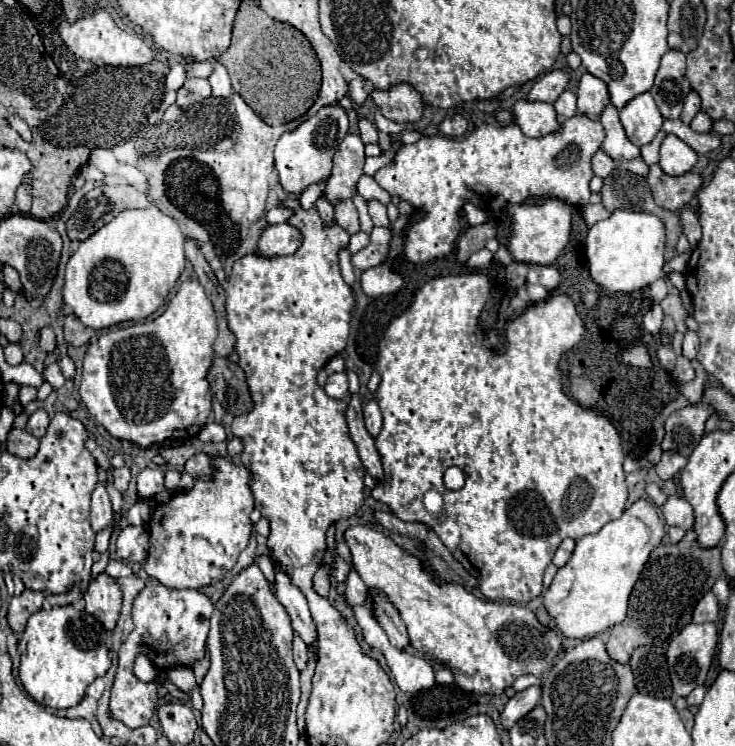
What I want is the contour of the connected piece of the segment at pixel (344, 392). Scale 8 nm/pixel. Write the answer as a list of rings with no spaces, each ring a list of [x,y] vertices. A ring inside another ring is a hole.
[[[345,372],[331,374],[331,376],[327,378],[325,392],[327,392],[327,396],[331,396],[331,398],[345,400],[345,398],[349,396],[349,390],[347,390],[347,376],[345,376]]]

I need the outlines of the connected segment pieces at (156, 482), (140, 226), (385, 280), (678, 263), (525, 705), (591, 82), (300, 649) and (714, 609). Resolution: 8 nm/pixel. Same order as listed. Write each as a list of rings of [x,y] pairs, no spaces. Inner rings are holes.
[[[147,466],[137,476],[137,492],[141,498],[153,498],[155,494],[163,492],[163,472],[157,466]]]
[[[153,204],[145,210],[125,210],[101,230],[97,230],[91,238],[81,242],[75,254],[69,258],[65,270],[63,302],[85,326],[93,330],[109,328],[129,320],[145,320],[165,302],[165,296],[175,286],[181,270],[185,268],[183,242],[185,238],[179,230],[179,224],[171,216],[161,214]]]
[[[381,264],[377,268],[369,268],[361,276],[361,288],[367,296],[389,296],[403,288],[401,274],[389,270],[387,264]]]
[[[689,252],[679,254],[679,256],[673,256],[673,260],[667,260],[667,262],[665,262],[663,272],[665,272],[667,276],[671,276],[673,272],[685,272],[685,268],[687,268],[687,260],[689,260]]]
[[[531,686],[519,694],[515,694],[507,702],[507,712],[503,708],[501,712],[501,722],[505,728],[511,728],[519,718],[523,718],[527,712],[531,712],[541,700],[541,686]]]
[[[583,74],[577,90],[577,108],[591,120],[599,120],[603,108],[609,104],[607,86],[593,74]]]
[[[293,636],[293,658],[295,658],[295,666],[299,670],[305,668],[307,664],[307,648],[305,648],[305,642],[301,640],[301,636]]]
[[[707,592],[699,602],[697,608],[693,610],[693,620],[695,624],[703,624],[703,622],[715,622],[719,618],[719,600],[715,598],[713,592]]]

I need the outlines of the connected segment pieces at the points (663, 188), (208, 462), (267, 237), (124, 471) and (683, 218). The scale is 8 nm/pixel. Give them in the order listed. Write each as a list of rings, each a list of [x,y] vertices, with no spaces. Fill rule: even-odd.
[[[651,164],[647,174],[647,184],[653,192],[655,204],[667,210],[681,210],[683,206],[687,206],[695,198],[701,182],[703,178],[693,172],[669,176],[659,168],[659,164]]]
[[[195,454],[187,460],[185,472],[199,480],[211,480],[213,478],[213,458],[207,454]]]
[[[275,224],[265,228],[261,234],[257,256],[261,258],[273,258],[273,256],[289,256],[301,246],[301,234],[297,228],[289,224]]]
[[[127,466],[123,468],[113,468],[113,478],[115,478],[115,488],[123,494],[127,490],[127,484],[131,480],[131,472]]]
[[[683,208],[683,210],[679,212],[679,224],[681,224],[683,234],[687,236],[689,244],[695,246],[695,244],[701,240],[701,226],[699,226],[697,214],[695,214],[691,208]]]

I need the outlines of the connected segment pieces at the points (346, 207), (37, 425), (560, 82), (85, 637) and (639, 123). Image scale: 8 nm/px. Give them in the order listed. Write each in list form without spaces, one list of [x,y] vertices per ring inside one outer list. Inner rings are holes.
[[[351,199],[340,201],[334,205],[334,217],[337,224],[347,230],[349,234],[359,232],[359,215]]]
[[[45,410],[33,412],[33,414],[29,416],[29,420],[27,420],[27,432],[33,434],[33,436],[37,436],[37,438],[43,438],[47,426],[49,426],[49,416],[47,416]]]
[[[551,70],[535,80],[531,92],[527,94],[527,100],[531,100],[531,102],[541,100],[541,102],[553,104],[557,100],[557,96],[567,88],[567,82],[569,82],[569,78],[563,70]]]
[[[73,606],[35,612],[19,640],[19,678],[27,694],[39,704],[51,708],[71,708],[79,704],[87,686],[111,666],[107,636],[109,632],[95,616],[75,610]]]
[[[643,92],[633,100],[629,100],[627,106],[619,112],[619,116],[625,128],[625,134],[637,146],[649,144],[657,136],[663,124],[659,108],[649,92]]]

